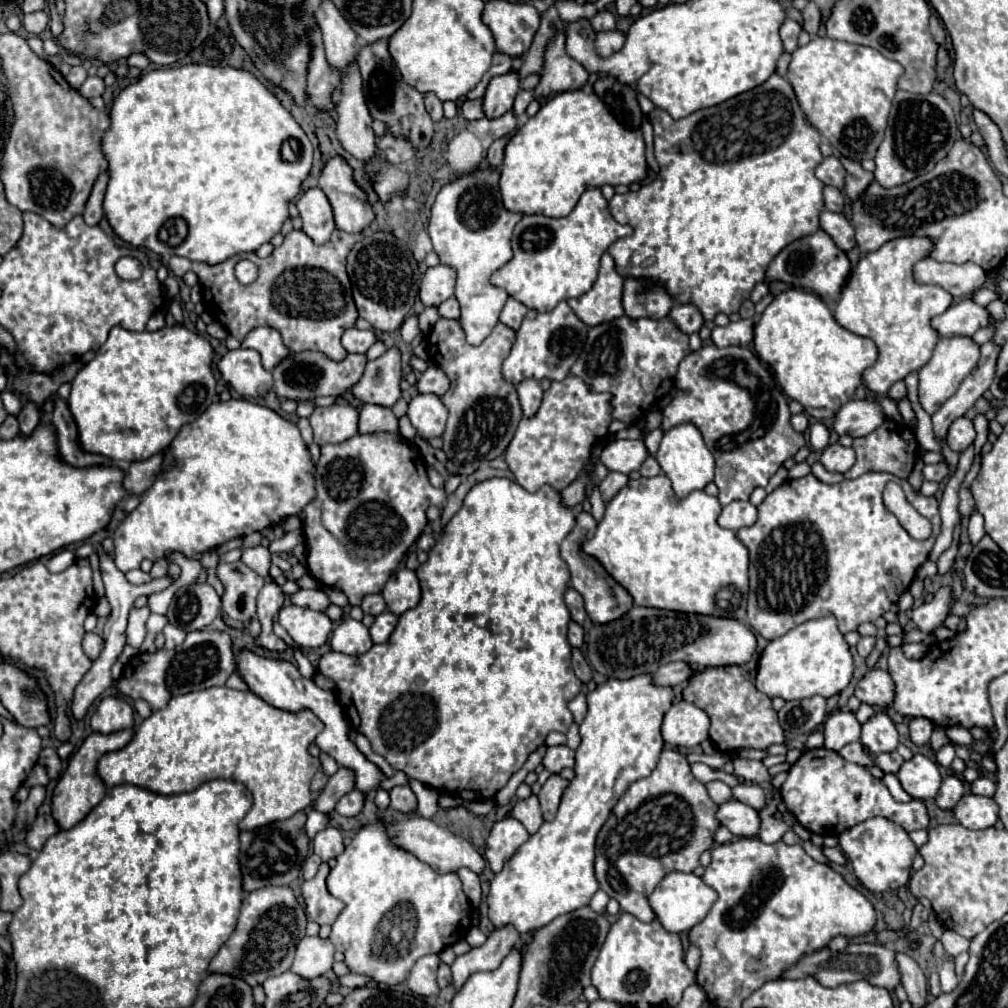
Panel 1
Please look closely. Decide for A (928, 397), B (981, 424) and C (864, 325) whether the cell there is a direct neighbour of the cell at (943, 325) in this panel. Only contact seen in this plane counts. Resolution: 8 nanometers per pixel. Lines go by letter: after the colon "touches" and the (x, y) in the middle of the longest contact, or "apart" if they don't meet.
A: touches (956, 334)
B: apart
C: touches (936, 316)

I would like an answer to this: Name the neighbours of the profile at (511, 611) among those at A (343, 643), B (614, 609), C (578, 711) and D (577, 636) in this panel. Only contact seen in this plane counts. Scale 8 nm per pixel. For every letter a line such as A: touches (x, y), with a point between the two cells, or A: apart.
A: touches (351, 654)
B: touches (561, 555)
C: touches (569, 709)
D: touches (567, 635)

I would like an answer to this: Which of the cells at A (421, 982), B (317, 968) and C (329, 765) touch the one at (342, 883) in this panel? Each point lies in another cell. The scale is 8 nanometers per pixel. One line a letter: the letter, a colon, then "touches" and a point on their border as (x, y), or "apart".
A: touches (415, 963)
B: touches (332, 943)
C: apart

